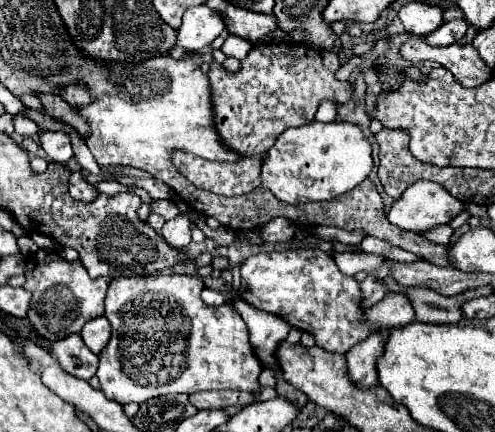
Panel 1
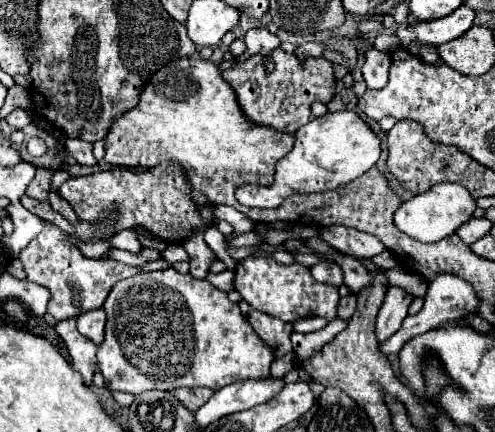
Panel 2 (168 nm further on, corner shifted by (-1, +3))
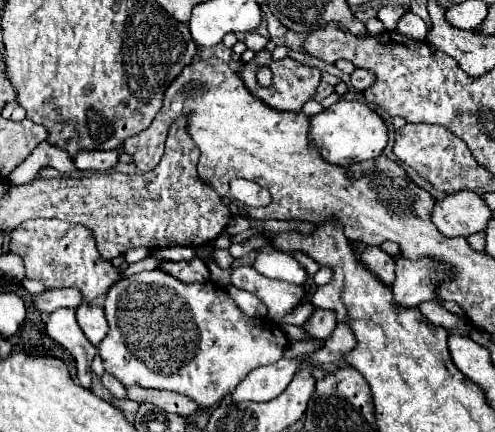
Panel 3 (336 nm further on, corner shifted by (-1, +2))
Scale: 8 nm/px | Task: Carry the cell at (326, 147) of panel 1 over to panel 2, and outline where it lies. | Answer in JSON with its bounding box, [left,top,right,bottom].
[236,112,380,208]

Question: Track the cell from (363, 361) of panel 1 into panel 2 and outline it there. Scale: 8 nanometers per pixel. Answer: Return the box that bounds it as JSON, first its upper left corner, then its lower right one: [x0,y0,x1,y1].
[374,286,414,344]

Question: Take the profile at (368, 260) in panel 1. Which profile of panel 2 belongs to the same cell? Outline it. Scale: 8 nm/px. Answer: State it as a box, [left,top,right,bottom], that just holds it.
[310,262,344,286]

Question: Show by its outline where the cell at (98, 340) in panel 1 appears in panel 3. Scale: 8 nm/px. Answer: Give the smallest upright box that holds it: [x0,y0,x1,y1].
[76,303,108,345]

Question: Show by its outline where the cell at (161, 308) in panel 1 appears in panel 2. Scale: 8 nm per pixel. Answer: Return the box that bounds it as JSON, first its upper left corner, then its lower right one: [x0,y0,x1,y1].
[98,268,272,396]

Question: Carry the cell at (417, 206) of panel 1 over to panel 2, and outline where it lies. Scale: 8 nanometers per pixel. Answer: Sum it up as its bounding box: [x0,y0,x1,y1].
[394,182,476,242]

